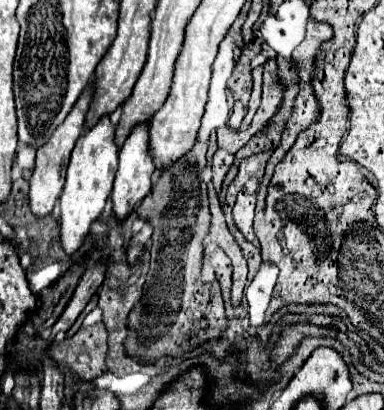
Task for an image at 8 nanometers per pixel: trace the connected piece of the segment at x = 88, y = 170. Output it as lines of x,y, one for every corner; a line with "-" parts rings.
99,120
97,128
91,128
91,132
83,132
75,144
75,150
71,154
71,162
67,168
67,182
61,194
61,246
65,254
75,254
85,238
91,232
91,224
101,216
105,210
105,202
113,188
113,178
117,172
117,154
119,148
115,144
115,128
109,120

